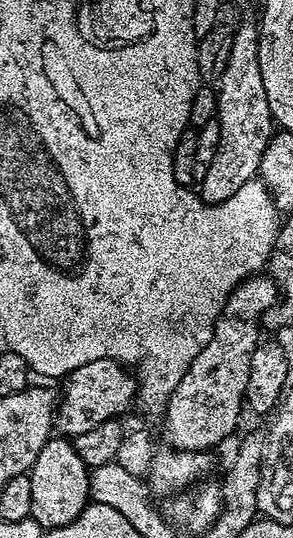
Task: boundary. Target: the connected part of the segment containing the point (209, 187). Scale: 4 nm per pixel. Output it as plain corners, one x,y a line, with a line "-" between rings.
247,20
235,28
233,50
229,50
229,62
225,62
225,70
217,82
217,95
221,142
213,162
209,162
209,170
205,170
205,178
197,184
197,195
206,204
220,204
233,198
245,182
258,177
265,146
269,146
273,135
269,98
261,78
259,24
256,21

